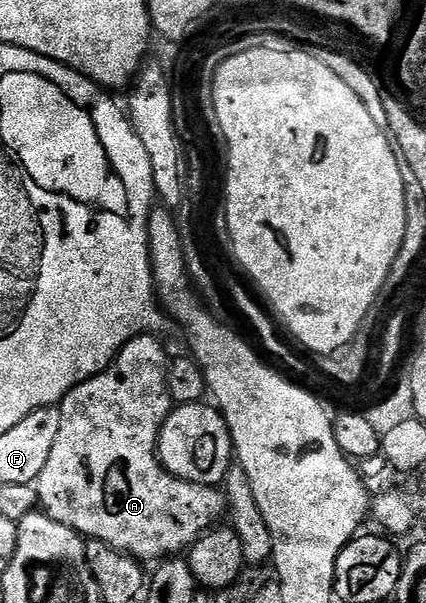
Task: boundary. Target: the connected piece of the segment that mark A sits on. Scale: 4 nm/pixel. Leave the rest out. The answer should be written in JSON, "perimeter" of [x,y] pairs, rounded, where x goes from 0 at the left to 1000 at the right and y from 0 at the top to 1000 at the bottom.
{"perimeter":[[[362,554],[340,557],[315,557],[293,574],[279,580],[268,599],[249,609],[235,620],[225,620],[211,630],[200,630],[195,637],[181,637],[141,672],[141,713],[131,718],[131,733],[122,738],[122,750],[113,753],[113,763],[103,766],[103,779],[94,779],[85,798],[89,816],[89,836],[96,847],[106,849],[131,866],[178,879],[195,892],[218,892],[242,896],[254,905],[263,905],[275,915],[291,915],[300,922],[312,922],[326,932],[362,929],[380,932],[406,924],[425,912],[444,910],[446,904],[474,887],[477,882],[514,867],[533,847],[533,829],[528,821],[509,808],[488,803],[453,803],[439,796],[415,796],[394,778],[380,773],[371,760],[371,723],[380,716],[380,701],[392,697],[404,682],[404,665],[394,653],[390,638],[390,605],[394,589],[380,579],[373,559]]]}

